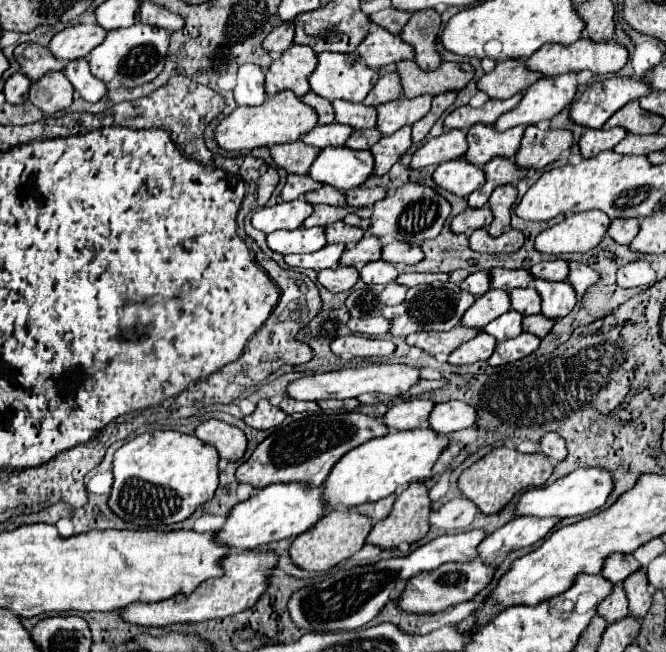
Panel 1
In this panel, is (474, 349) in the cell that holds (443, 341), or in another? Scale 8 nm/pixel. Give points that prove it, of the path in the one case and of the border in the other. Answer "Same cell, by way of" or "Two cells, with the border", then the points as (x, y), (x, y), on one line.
Two cells, with the border (445, 357), (451, 354), (453, 350), (459, 348), (461, 344), (475, 338), (479, 331)

